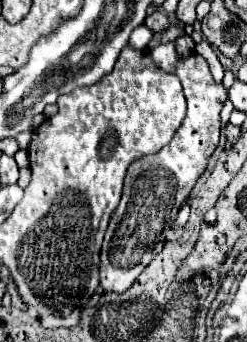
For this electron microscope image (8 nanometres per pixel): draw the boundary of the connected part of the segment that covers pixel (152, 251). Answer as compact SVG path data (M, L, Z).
M175 42L159 44L151 50L151 56L159 68L179 76L187 98L187 116L167 146L153 156L135 160L127 170L123 198L111 214L101 248L101 286L105 292L125 292L153 256L161 252L165 244L163 230L177 218L181 204L203 174L207 158L219 142L219 112L227 100L227 90L223 84L213 80L205 58L195 52L191 56L177 54Z

